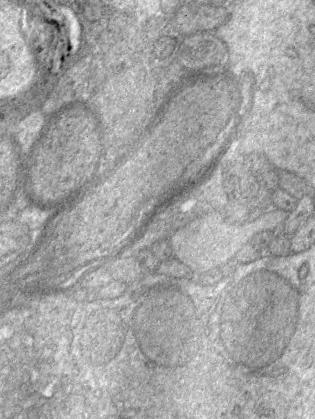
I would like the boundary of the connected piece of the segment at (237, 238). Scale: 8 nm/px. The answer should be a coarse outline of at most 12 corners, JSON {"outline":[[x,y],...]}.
{"outline":[[271,208],[231,224],[196,217],[167,240],[195,275],[220,268],[262,231],[282,233],[288,212]]}

